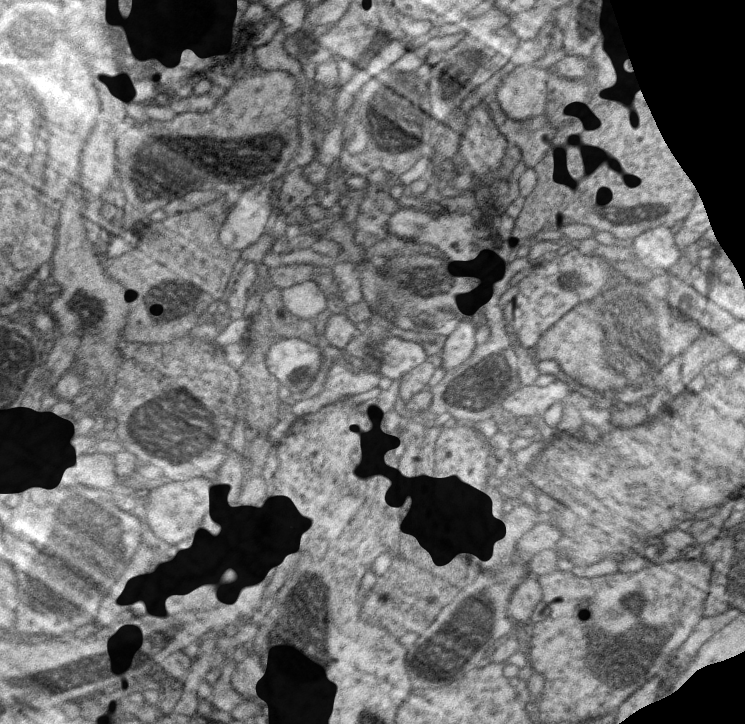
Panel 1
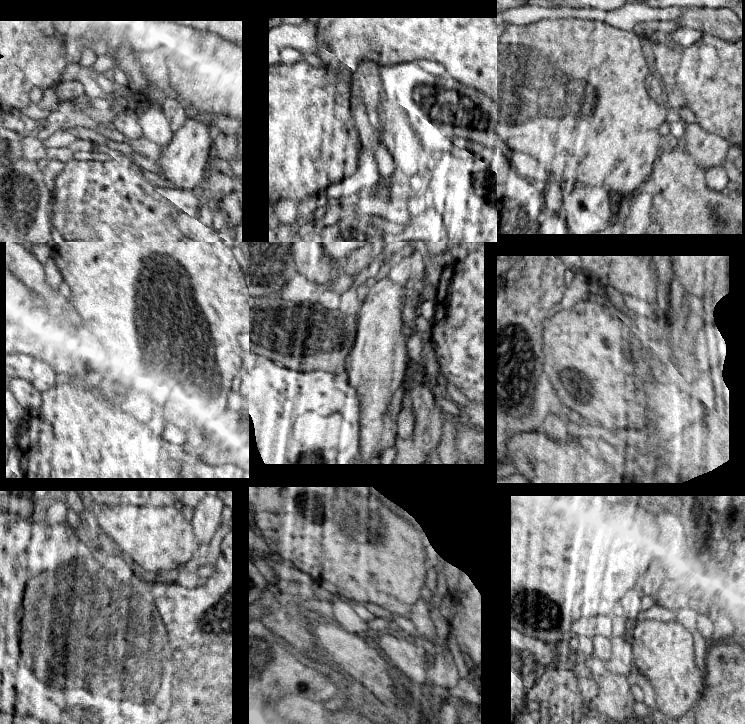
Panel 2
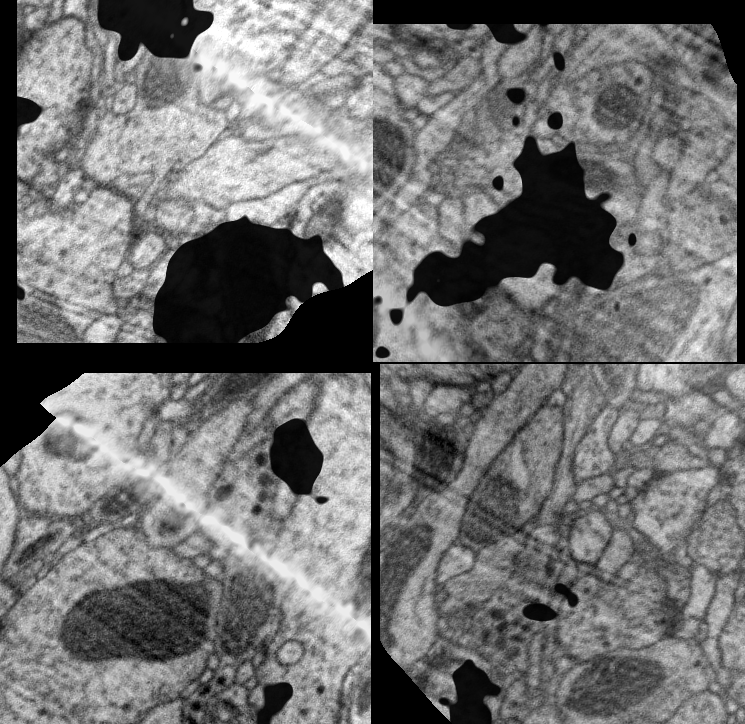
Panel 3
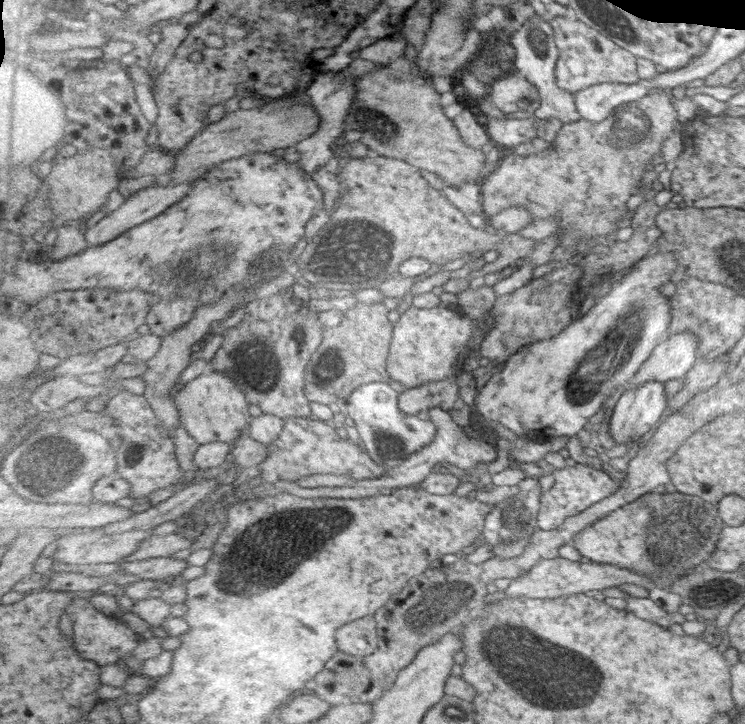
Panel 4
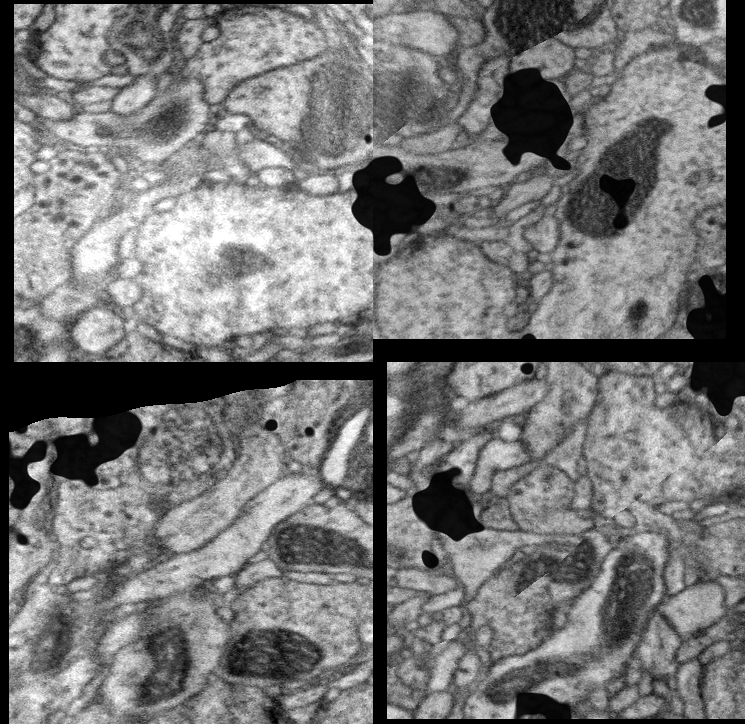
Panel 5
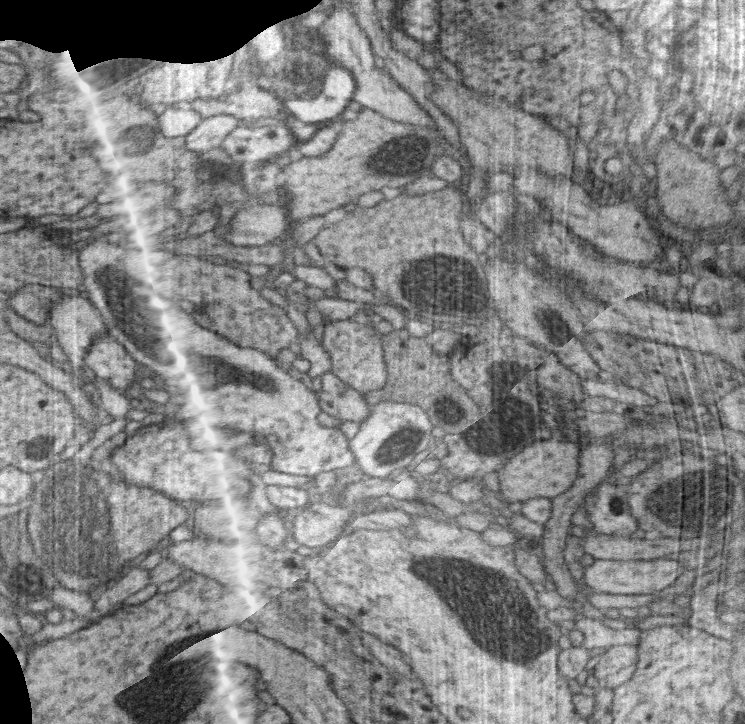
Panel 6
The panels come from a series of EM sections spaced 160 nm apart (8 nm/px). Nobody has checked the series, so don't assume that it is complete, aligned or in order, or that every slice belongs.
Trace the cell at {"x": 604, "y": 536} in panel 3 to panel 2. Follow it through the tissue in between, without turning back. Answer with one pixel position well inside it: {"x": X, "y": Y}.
{"x": 180, "y": 162}

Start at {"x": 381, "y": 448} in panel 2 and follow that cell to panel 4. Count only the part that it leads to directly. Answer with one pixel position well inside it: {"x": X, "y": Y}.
{"x": 399, "y": 115}

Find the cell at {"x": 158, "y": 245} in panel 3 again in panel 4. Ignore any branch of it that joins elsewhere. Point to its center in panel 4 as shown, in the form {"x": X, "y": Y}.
{"x": 503, "y": 131}

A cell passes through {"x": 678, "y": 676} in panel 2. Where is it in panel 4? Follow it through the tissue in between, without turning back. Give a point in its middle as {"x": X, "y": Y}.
{"x": 100, "y": 636}

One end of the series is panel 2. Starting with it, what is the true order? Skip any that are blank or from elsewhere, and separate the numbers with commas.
2, 3, 4, 6, 5, 1

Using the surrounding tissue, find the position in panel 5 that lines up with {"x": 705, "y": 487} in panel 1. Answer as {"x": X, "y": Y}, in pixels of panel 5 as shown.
{"x": 326, "y": 293}

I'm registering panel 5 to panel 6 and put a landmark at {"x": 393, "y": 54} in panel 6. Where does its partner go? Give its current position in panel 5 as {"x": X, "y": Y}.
{"x": 276, "y": 455}

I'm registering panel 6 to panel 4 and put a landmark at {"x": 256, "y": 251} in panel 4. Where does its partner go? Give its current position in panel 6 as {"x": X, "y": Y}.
{"x": 526, "y": 293}

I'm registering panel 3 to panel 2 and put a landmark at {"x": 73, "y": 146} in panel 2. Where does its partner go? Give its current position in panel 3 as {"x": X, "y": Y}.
{"x": 551, "y": 637}

